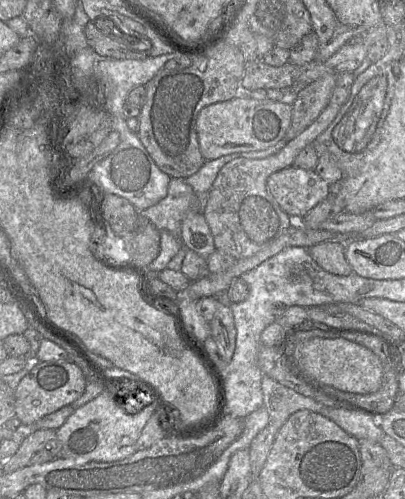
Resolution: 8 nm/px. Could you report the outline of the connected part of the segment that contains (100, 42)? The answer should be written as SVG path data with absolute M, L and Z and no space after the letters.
M93 21L86 24L84 33L87 44L102 57L138 60L149 57L148 51L145 53L140 48L134 48L127 38L116 36L112 32L109 36L101 33Z

